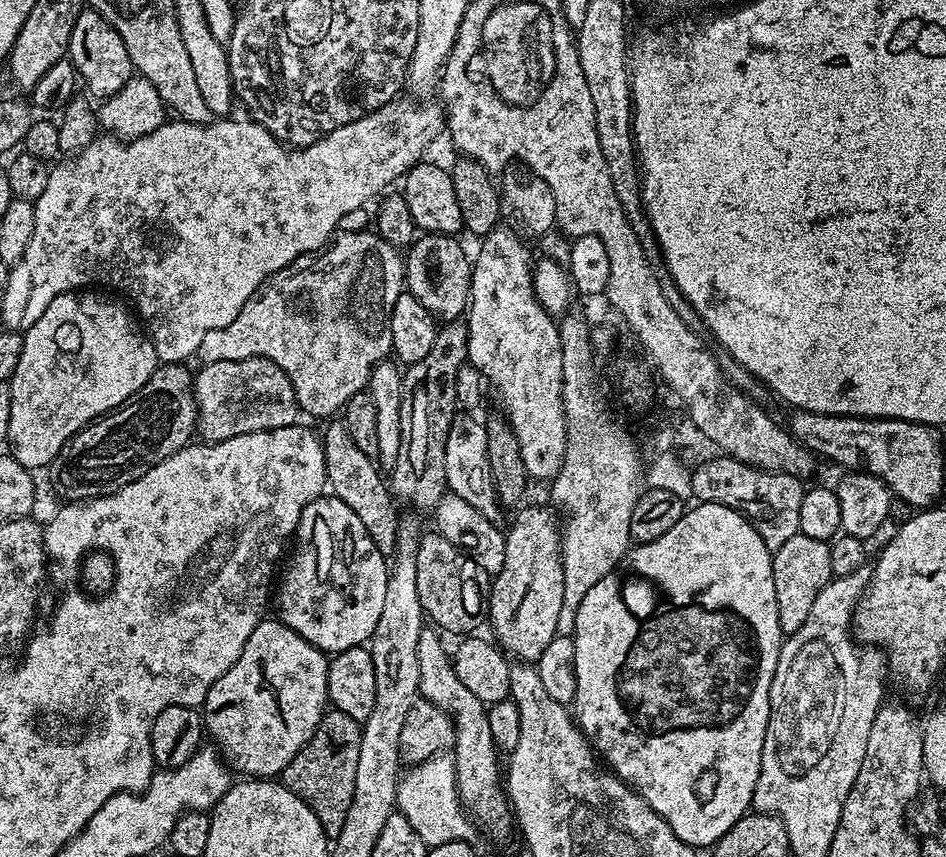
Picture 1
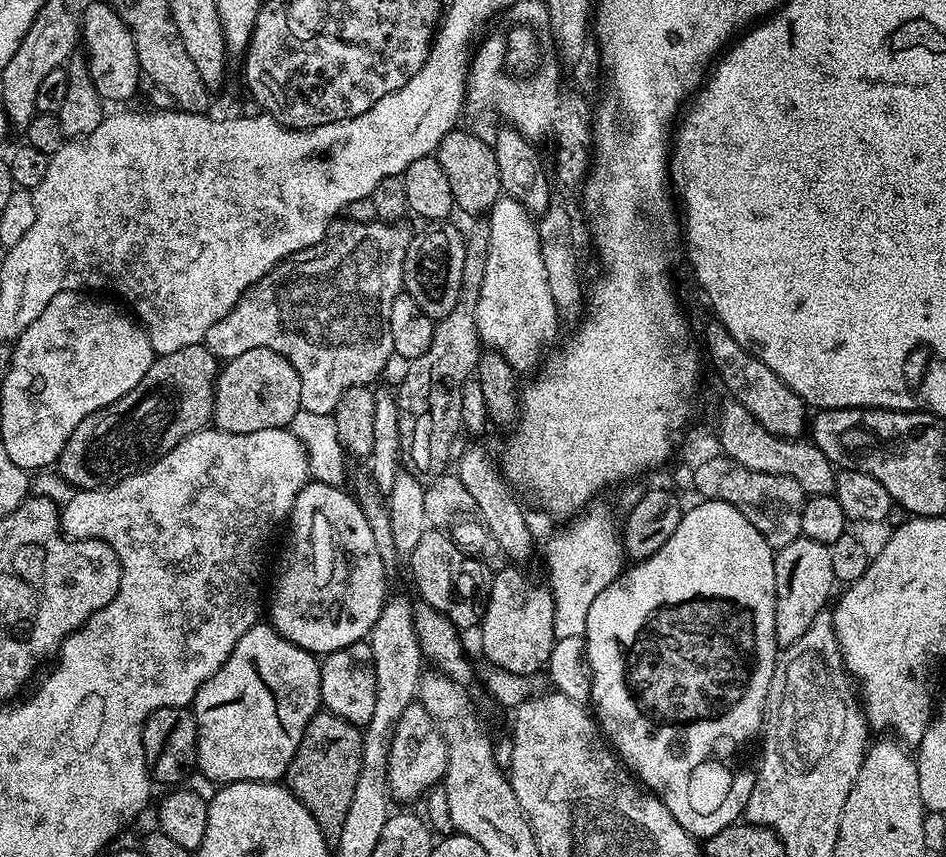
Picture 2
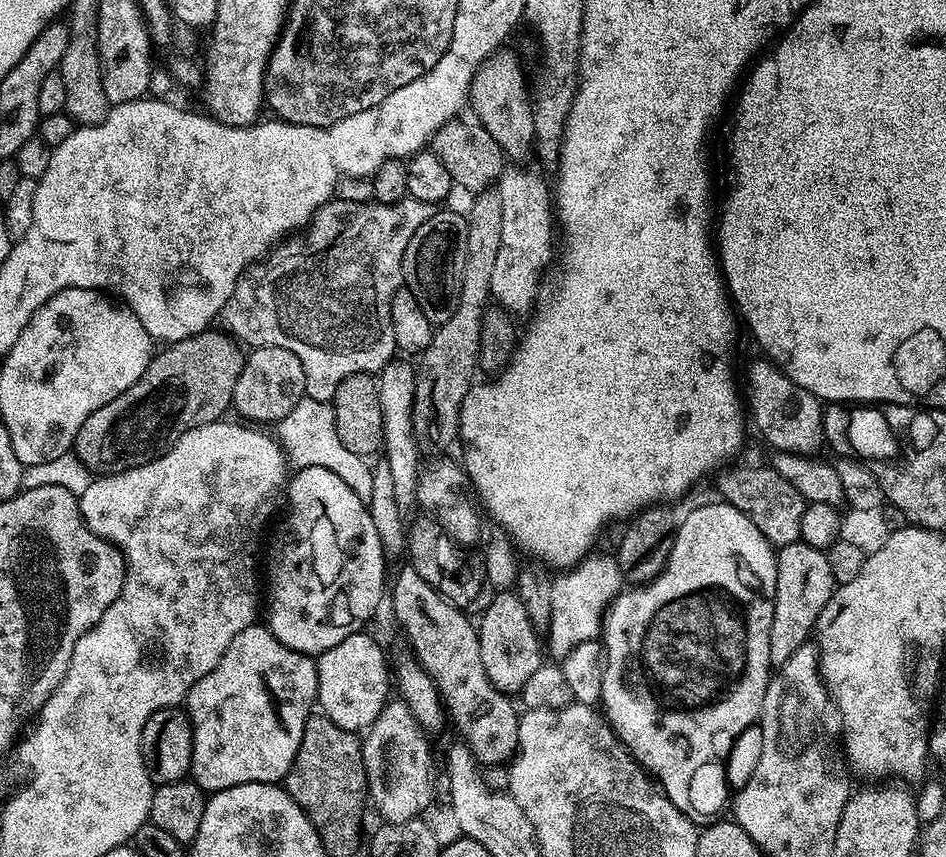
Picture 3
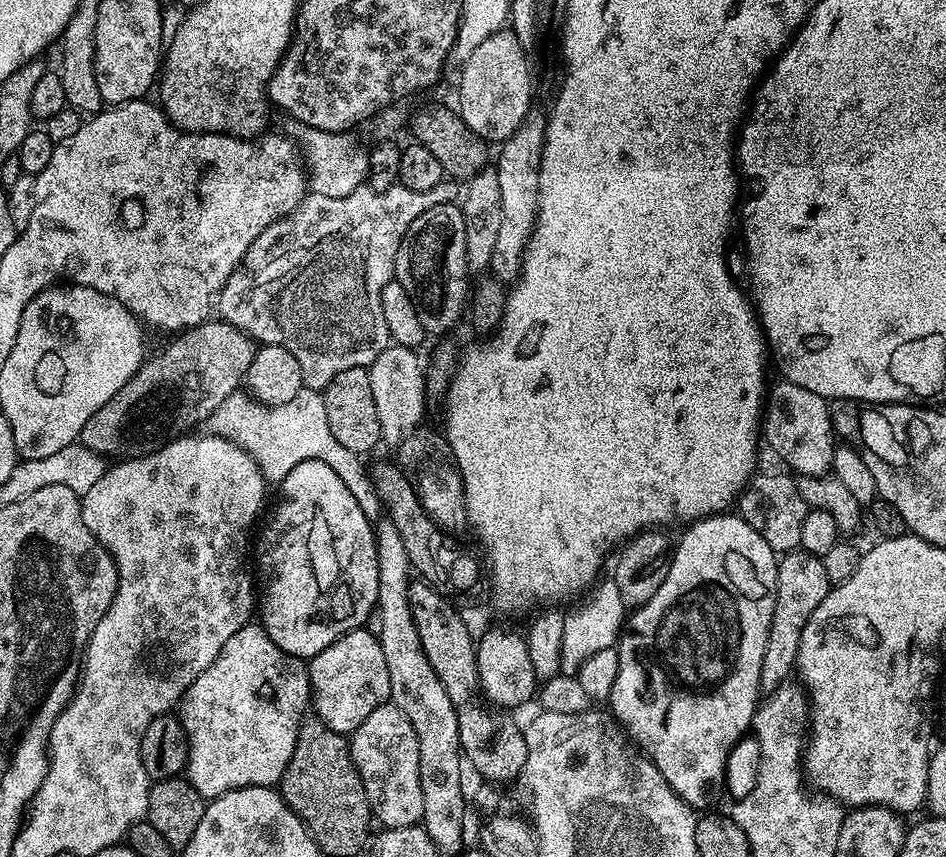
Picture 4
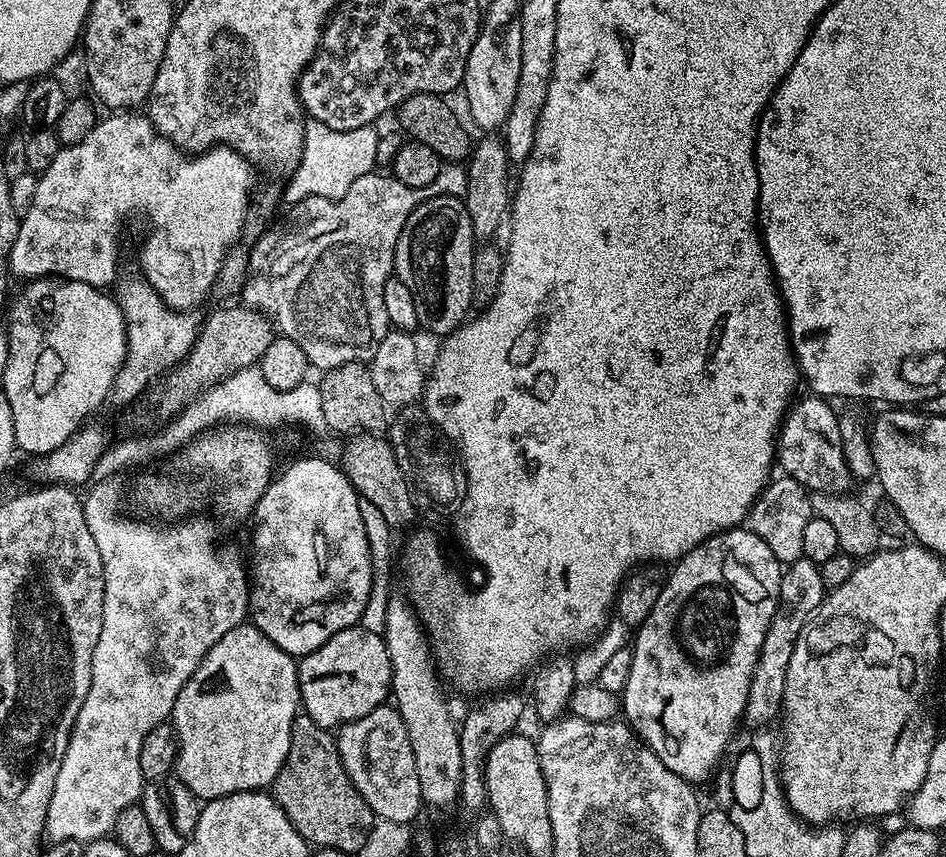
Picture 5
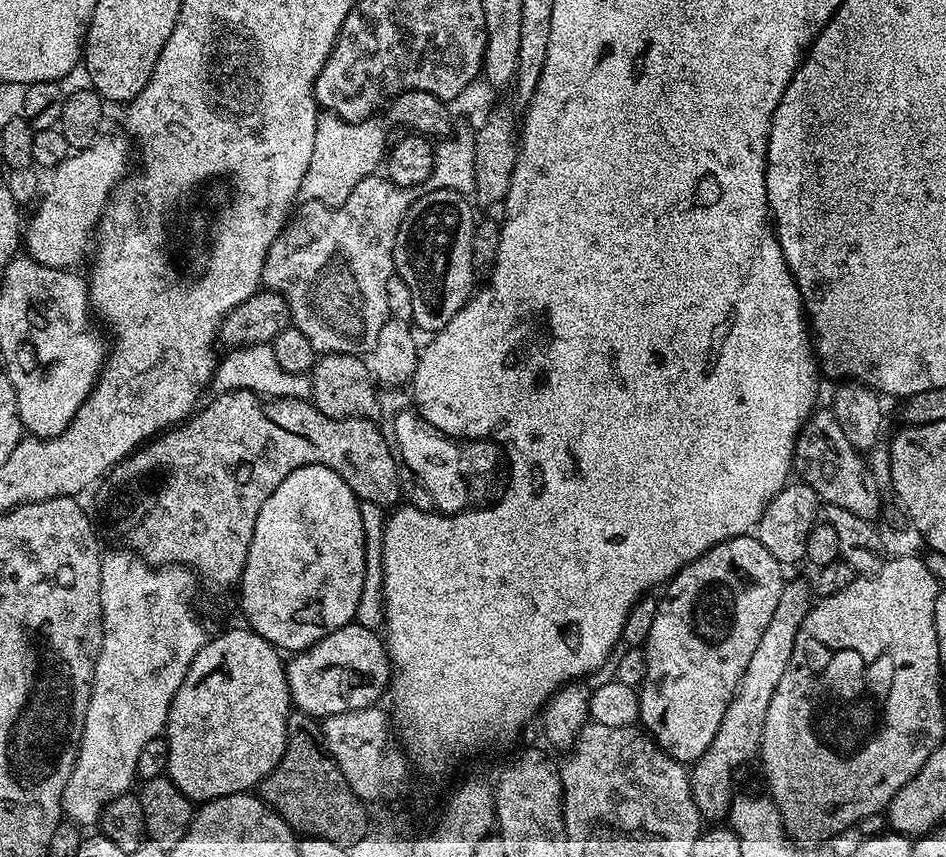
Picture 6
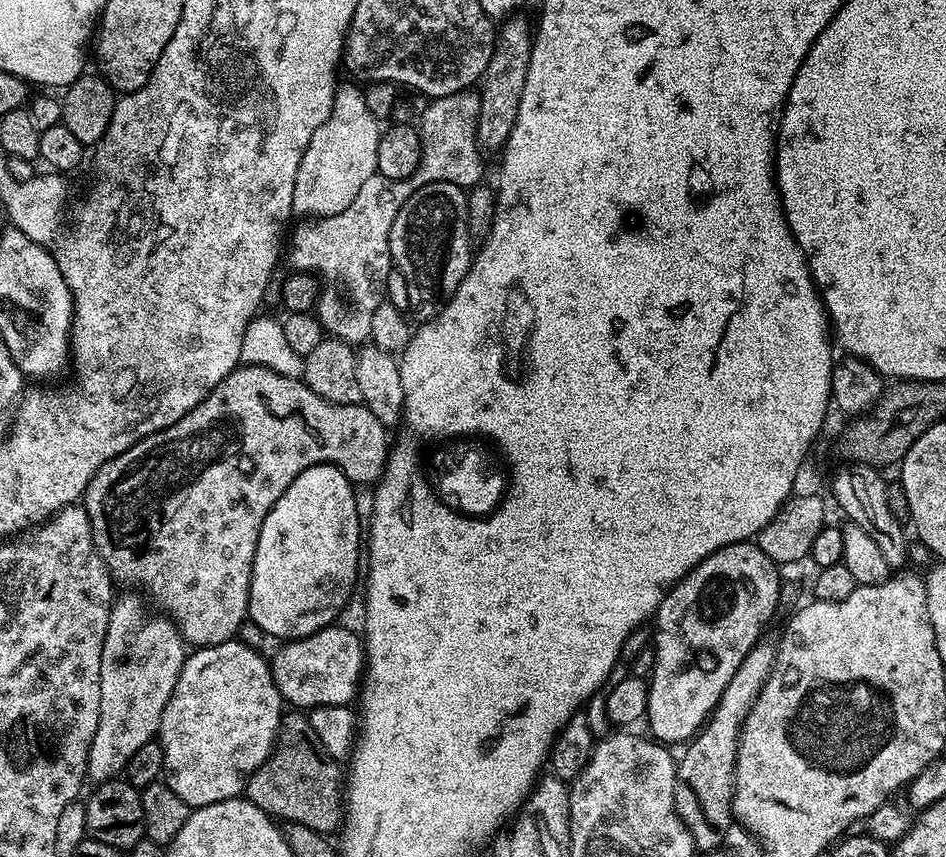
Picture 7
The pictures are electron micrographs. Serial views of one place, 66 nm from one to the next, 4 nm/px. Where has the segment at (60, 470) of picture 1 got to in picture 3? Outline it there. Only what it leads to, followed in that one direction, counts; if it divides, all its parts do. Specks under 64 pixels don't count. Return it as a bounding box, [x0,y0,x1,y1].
[74,330,245,476]

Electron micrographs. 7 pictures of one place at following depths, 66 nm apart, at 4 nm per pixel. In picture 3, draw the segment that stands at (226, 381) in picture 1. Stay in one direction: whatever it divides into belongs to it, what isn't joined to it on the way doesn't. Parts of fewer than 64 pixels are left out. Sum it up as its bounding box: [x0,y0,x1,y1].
[231,346,306,426]

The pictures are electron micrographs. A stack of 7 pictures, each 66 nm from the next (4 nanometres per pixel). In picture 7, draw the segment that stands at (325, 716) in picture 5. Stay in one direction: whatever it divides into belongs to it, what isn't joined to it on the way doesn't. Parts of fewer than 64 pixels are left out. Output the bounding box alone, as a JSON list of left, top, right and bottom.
[270,626,366,710]

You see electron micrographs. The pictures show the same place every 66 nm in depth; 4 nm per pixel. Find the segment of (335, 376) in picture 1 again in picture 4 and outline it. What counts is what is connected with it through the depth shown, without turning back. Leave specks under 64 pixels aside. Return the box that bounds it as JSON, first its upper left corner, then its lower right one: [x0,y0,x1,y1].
[219,178,457,390]

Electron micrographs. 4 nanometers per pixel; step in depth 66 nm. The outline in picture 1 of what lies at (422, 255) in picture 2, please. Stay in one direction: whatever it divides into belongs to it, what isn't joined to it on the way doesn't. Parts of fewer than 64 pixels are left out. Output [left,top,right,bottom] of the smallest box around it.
[406,232,472,322]

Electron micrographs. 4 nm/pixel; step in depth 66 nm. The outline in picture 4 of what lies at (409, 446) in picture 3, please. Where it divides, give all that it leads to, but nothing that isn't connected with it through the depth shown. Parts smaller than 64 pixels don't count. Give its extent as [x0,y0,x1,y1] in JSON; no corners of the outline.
[368,344,428,447]

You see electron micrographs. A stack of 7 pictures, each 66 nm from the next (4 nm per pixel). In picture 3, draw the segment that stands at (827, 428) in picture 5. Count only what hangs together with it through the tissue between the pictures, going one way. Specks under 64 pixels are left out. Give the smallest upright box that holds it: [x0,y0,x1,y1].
[742,358,824,456]

